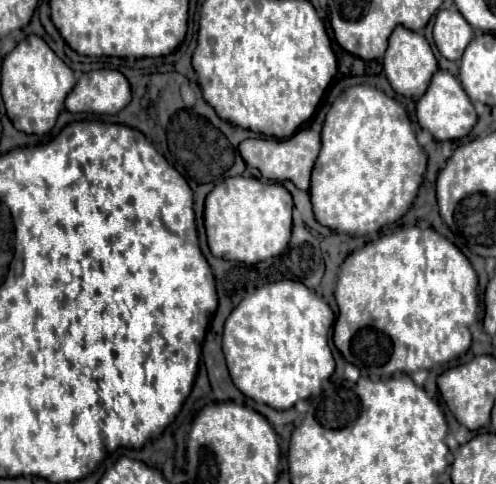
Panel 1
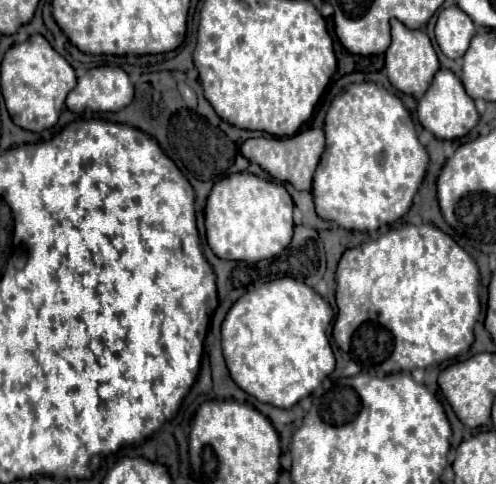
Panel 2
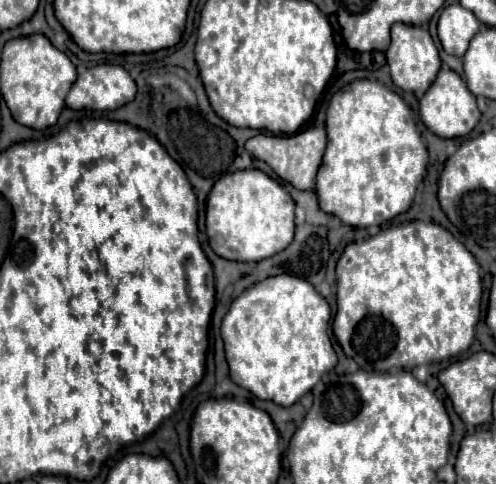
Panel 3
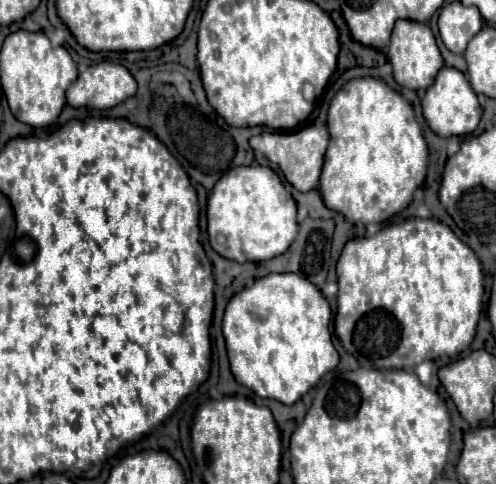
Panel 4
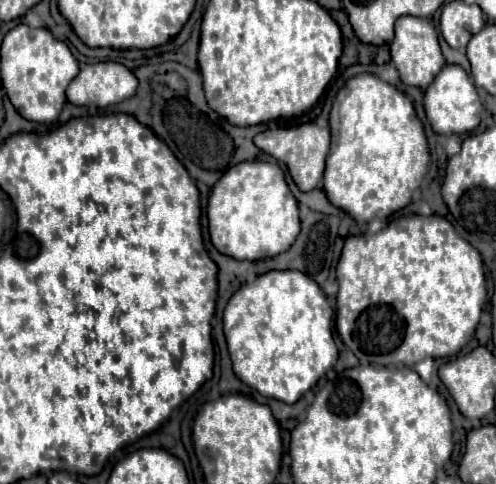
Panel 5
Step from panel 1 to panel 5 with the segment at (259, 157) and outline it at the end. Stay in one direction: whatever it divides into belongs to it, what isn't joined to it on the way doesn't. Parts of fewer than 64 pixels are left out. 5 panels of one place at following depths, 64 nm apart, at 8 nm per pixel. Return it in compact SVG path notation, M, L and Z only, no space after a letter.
M300 124L300 126L292 126L292 128L270 126L268 130L254 136L254 144L256 144L256 148L270 154L278 162L284 162L288 166L288 170L290 170L292 180L296 182L296 186L302 192L310 192L320 184L322 174L324 174L328 144L330 144L328 128L320 128L316 124Z

